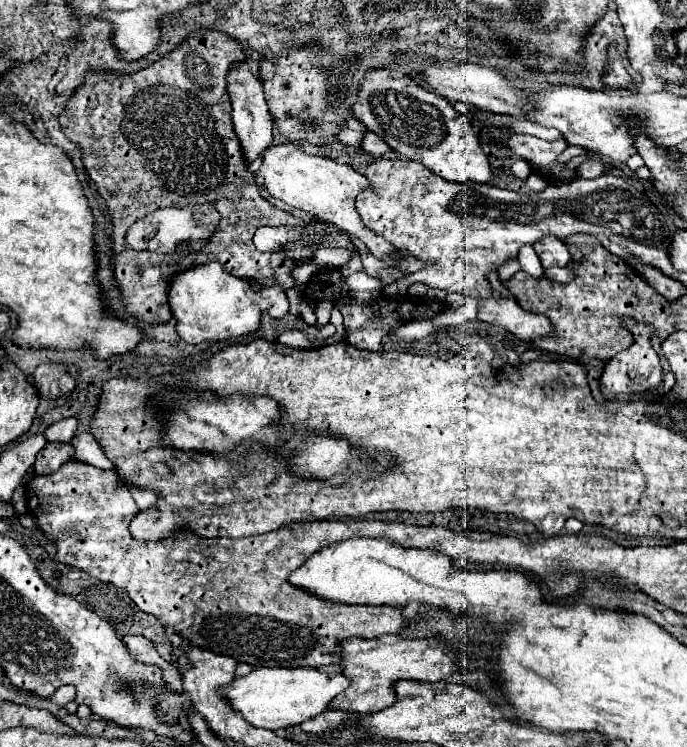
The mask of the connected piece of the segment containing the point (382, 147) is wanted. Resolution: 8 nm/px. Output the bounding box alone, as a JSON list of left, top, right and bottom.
[362,132,394,160]

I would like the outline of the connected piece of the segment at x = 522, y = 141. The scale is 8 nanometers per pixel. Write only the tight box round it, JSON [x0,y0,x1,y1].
[500,134,568,174]

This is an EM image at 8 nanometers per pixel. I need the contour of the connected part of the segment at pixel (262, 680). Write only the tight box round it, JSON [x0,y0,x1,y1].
[220,668,348,730]

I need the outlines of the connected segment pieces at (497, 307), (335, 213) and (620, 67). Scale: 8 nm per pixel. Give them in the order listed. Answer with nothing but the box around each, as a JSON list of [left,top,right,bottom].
[[476,294,554,344],[256,144,398,270],[604,48,632,88]]

